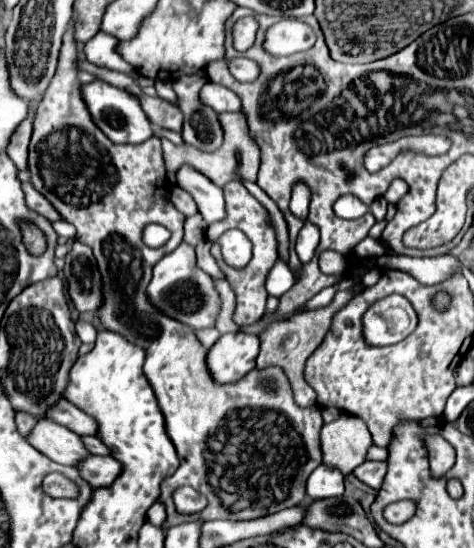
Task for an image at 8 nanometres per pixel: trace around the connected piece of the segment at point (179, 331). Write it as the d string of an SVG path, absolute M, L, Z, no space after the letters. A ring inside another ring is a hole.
M70 23L68 31L62 37L62 49L58 57L56 75L46 89L44 99L40 101L34 117L34 133L30 141L30 173L32 185L60 211L62 219L76 227L76 239L90 245L98 261L98 271L102 275L102 305L98 307L98 319L102 325L114 333L120 333L130 343L138 345L146 353L144 375L148 377L158 405L164 413L166 431L172 439L176 453L180 457L180 467L174 475L162 481L160 501L166 505L168 521L164 529L196 519L258 519L294 505L300 505L306 499L306 479L310 473L322 465L322 445L320 429L324 425L322 413L318 407L302 409L294 401L292 385L278 367L252 369L248 377L230 385L214 385L214 377L206 373L206 347L198 341L196 333L166 317L150 305L146 289L152 279L154 265L182 241L184 219L174 203L168 199L166 189L166 165L158 137L150 137L140 145L116 145L94 125L90 111L82 99L82 83L78 81L78 53L74 41L74 25ZM148 223L160 223L170 229L172 237L166 245L150 249L142 243L142 229ZM274 377L278 383L276 393L266 393L260 387L260 381ZM178 487L192 487L208 499L206 509L200 513L184 515L178 513L172 503L172 491Z

